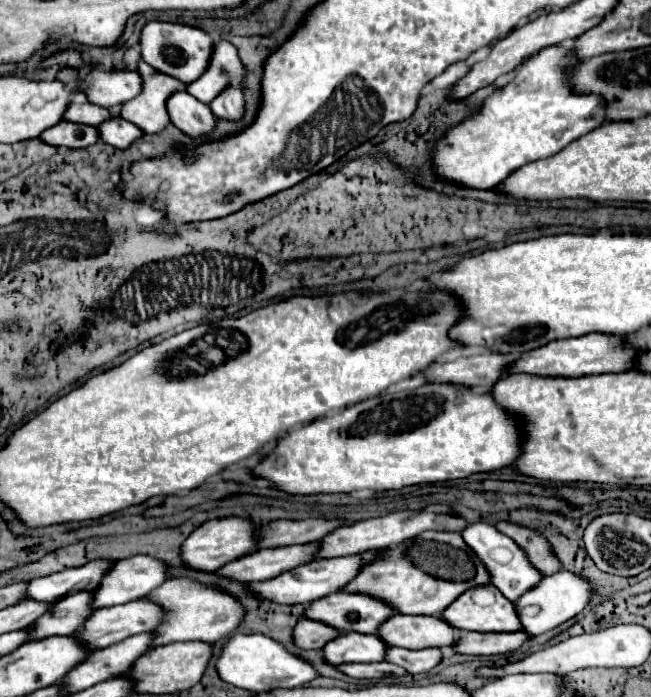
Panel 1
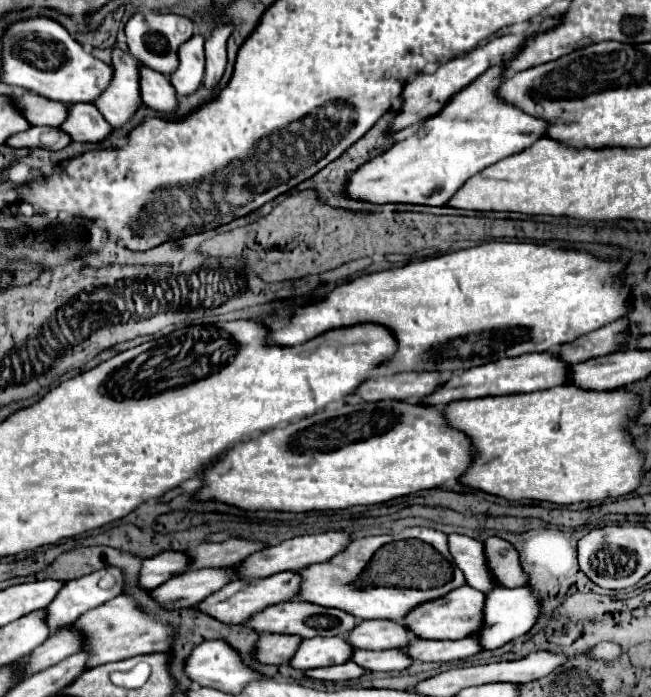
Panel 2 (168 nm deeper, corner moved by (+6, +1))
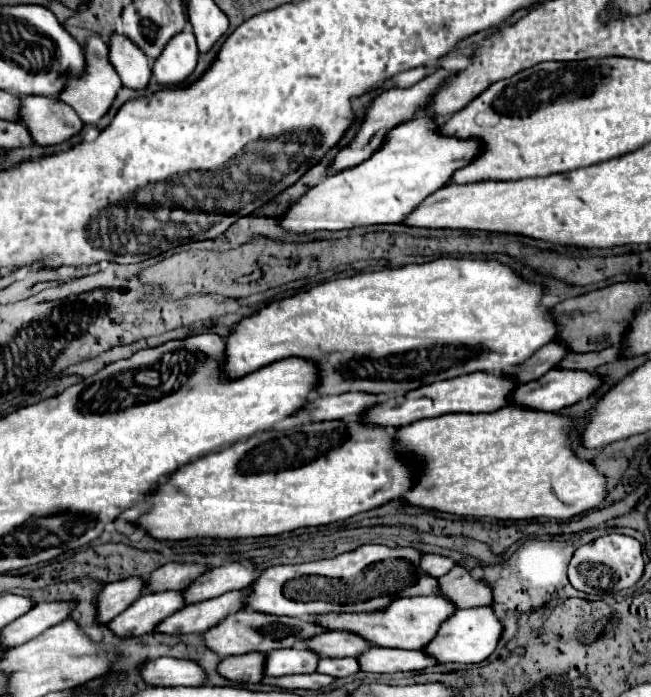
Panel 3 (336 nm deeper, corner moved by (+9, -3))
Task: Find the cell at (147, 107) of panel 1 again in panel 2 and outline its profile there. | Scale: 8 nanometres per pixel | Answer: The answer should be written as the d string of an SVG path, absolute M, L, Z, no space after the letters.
M112 49L112 83L92 103L112 127L122 127L142 105L138 63L134 55Z

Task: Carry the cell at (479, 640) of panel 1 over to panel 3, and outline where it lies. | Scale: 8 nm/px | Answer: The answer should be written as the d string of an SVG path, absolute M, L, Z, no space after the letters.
M371 647L361 657L357 657L361 671L373 673L395 673L395 671L421 671L437 665L433 657L425 651L403 651L403 649L383 649Z

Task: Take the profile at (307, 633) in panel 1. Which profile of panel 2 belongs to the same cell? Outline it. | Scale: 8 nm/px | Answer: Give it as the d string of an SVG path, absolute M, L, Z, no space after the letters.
M262 635L256 641L254 657L264 665L282 665L288 663L300 645L300 637L286 635Z

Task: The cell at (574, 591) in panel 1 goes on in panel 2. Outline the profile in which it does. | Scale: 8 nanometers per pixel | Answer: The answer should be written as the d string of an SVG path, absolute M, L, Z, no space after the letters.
M524 585L518 589L492 589L490 593L486 593L482 627L478 633L474 633L474 637L478 637L478 643L484 651L498 649L498 647L506 645L508 641L526 635L532 629L532 625L536 623L538 613L540 613L540 605L538 605L538 601L534 601L530 587Z

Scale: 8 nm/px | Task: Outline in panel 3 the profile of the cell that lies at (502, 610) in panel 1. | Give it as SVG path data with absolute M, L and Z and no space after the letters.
M431 595L431 597L397 597L385 611L377 613L331 613L331 615L319 615L319 625L335 631L335 629L347 629L361 637L365 637L371 645L377 647L399 647L399 649L425 649L439 633L439 625L455 613L455 605L447 601L443 595Z

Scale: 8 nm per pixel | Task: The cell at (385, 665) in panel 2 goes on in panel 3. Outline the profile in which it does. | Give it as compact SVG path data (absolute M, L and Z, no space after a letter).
M321 657L317 673L327 673L333 677L347 677L347 675L355 675L359 673L359 661L353 657L345 657L345 659L335 659L335 657Z

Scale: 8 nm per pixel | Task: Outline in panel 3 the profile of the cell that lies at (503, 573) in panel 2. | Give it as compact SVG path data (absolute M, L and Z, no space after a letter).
M461 565L453 567L447 575L443 575L439 579L439 585L441 595L449 597L457 605L457 609L489 605L493 601L493 593L487 581L473 577L471 571Z

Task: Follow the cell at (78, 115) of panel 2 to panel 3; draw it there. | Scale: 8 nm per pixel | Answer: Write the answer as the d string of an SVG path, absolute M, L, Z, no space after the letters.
M27 97L21 107L21 121L37 145L59 145L83 129L75 109L53 97Z

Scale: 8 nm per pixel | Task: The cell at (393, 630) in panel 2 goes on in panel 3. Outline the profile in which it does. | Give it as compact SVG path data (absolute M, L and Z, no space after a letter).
M325 631L307 641L307 647L319 653L321 657L359 657L371 649L369 641L363 641L357 633L347 631Z

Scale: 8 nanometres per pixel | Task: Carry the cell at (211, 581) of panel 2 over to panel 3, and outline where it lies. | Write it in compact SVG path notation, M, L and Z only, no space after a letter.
M183 591L143 593L129 609L119 613L109 627L121 637L151 633L163 619L185 607Z

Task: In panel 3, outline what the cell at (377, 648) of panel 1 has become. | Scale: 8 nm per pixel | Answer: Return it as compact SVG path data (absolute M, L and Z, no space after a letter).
M279 649L279 653L269 653L265 661L265 675L269 677L283 677L283 675L293 675L293 673L313 673L317 669L319 655L311 649Z

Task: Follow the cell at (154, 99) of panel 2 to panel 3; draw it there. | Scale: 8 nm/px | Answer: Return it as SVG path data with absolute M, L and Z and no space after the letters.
M111 35L109 61L113 63L115 71L119 73L123 87L135 89L135 91L147 89L151 75L153 75L149 59L127 37Z

